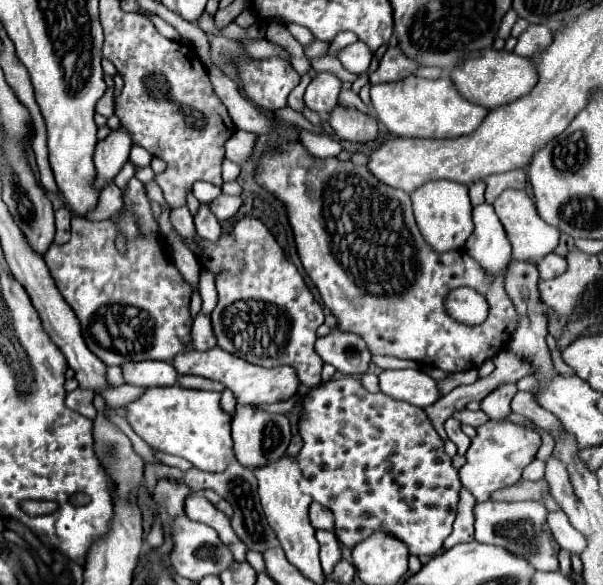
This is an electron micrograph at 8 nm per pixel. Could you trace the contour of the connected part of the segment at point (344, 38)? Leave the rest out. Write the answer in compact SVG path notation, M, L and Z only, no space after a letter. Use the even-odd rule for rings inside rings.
M340 33L332 43L330 43L330 49L328 49L328 55L330 57L336 57L336 53L340 51L340 49L344 49L346 45L350 45L350 43L356 43L358 41L358 37L354 35L354 33Z

